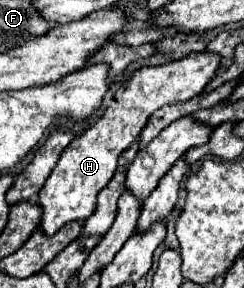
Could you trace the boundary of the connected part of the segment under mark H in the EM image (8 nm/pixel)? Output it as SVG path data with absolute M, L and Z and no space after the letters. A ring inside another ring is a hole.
M200 53L188 55L184 59L158 65L158 67L142 67L132 79L116 91L112 103L104 111L104 115L78 135L64 151L44 187L38 193L38 205L42 209L40 231L52 237L60 227L70 221L86 221L96 209L96 195L108 185L116 171L118 157L124 149L128 149L140 135L148 117L164 105L184 103L192 97L200 95L206 83L214 77L220 63L220 55L216 53Z

